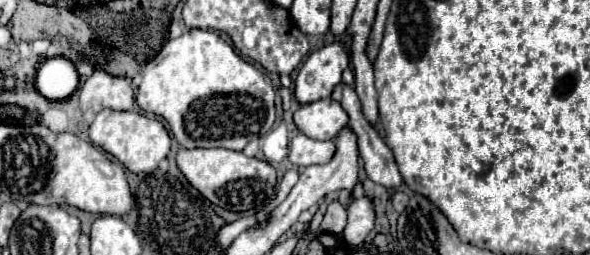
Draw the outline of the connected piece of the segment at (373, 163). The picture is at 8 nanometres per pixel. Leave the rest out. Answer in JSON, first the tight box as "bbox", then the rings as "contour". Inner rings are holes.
{"bbox":[342,85,402,189],"contour":[[[342,85],[342,91],[344,91],[342,107],[350,115],[350,125],[358,135],[360,157],[364,159],[364,169],[366,169],[368,177],[374,183],[380,183],[388,189],[398,187],[402,183],[402,175],[398,171],[398,165],[394,161],[392,151],[386,147],[386,143],[378,137],[376,129],[362,115],[362,105],[356,97],[354,87]]]}

